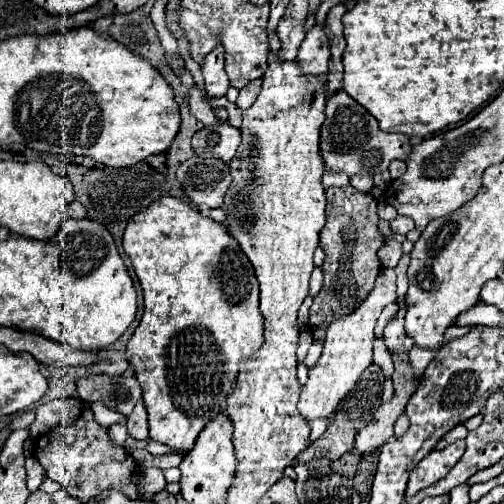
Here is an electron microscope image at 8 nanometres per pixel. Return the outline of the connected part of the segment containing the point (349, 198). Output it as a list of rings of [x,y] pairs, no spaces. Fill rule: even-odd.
[[[348,186],[328,188],[326,198],[326,226],[320,232],[320,246],[326,254],[322,264],[324,286],[314,296],[310,320],[336,320],[348,316],[372,292],[376,274],[380,274],[382,270],[376,252],[384,244],[384,238],[378,232],[376,200],[372,198],[372,194],[364,194]]]

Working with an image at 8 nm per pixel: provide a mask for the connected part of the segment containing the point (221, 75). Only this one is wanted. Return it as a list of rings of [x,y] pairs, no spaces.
[[[214,46],[214,50],[204,58],[202,74],[206,80],[206,92],[210,96],[224,96],[230,82],[224,70],[224,46]]]

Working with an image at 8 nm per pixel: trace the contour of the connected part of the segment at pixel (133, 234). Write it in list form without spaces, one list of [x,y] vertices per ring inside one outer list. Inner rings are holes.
[[[164,196],[164,198],[156,200],[152,206],[148,206],[142,212],[138,212],[128,222],[128,226],[124,230],[124,252],[132,260],[134,272],[138,276],[142,292],[144,292],[144,314],[142,314],[142,320],[140,320],[138,328],[134,330],[132,338],[128,340],[126,360],[134,368],[134,376],[140,382],[140,388],[142,388],[142,398],[144,398],[144,404],[146,404],[146,410],[148,410],[148,418],[150,418],[150,438],[158,440],[162,444],[168,444],[174,450],[190,450],[194,446],[198,434],[204,430],[204,426],[212,418],[216,418],[220,412],[224,412],[228,396],[232,394],[234,384],[236,384],[236,374],[238,374],[240,362],[244,358],[248,358],[248,356],[254,356],[256,350],[260,350],[260,346],[264,342],[264,336],[262,336],[262,332],[264,332],[264,318],[262,318],[262,314],[258,310],[258,280],[254,276],[250,260],[242,254],[242,248],[238,246],[238,242],[232,236],[228,236],[224,224],[218,224],[212,218],[202,216],[190,204],[186,204],[186,202],[178,200],[178,198],[170,198],[170,196]]]

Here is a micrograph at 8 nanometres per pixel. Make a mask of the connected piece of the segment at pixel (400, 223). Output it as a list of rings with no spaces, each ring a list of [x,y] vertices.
[[[398,216],[398,218],[394,218],[390,222],[390,228],[396,234],[408,234],[410,230],[414,230],[414,222],[410,218],[406,218],[406,216]]]

